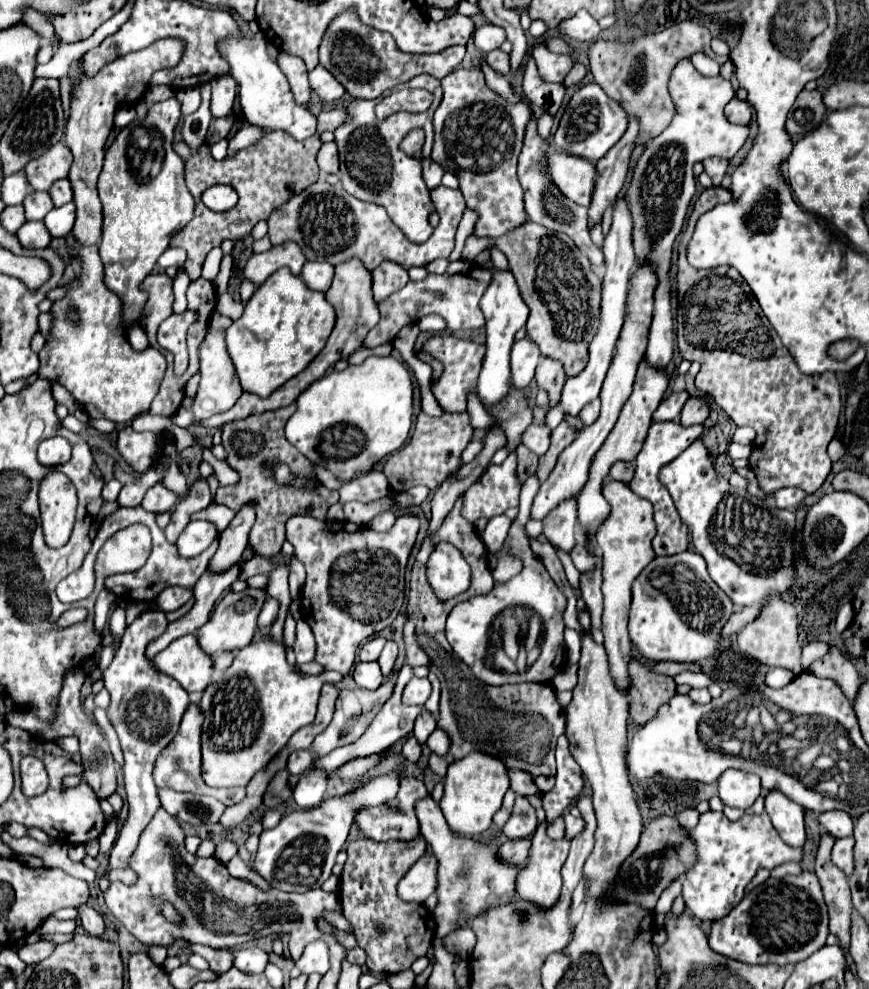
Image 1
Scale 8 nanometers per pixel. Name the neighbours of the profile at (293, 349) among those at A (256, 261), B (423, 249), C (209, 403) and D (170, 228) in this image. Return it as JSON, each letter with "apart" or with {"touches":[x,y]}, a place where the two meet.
{"A":{"touches":[288,269]},"B":{"touches":[322,261]},"C":{"touches":[232,362]},"D":"apart"}

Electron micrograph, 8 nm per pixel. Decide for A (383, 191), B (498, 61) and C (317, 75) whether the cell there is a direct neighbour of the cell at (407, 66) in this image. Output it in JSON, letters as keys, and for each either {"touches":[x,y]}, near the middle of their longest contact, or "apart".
{"A":{"touches":[420,74]},"B":"apart","C":{"touches":[334,76]}}

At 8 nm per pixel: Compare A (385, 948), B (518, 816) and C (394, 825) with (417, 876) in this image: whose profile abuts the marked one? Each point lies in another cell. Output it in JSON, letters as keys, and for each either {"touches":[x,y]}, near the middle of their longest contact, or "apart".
{"A":{"touches":[401,879]},"B":"apart","C":"apart"}

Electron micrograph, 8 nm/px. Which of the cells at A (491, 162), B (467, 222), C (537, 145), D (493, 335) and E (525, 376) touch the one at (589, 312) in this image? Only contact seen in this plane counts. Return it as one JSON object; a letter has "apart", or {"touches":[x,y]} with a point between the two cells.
{"A":{"touches":[502,234]},"B":{"touches":[464,244]},"C":{"touches":[565,234]},"D":{"touches":[521,296]},"E":{"touches":[535,344]}}

